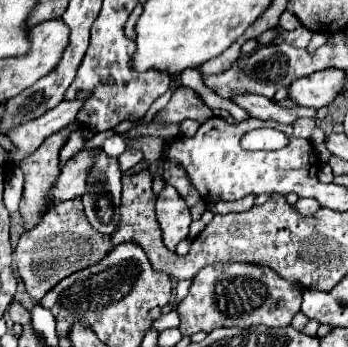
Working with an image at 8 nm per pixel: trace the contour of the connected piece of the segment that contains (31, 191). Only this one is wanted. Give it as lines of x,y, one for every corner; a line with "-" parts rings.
70,123
58,133
46,137
36,153
20,163
24,173
24,195
20,201
20,213
24,221
24,229
32,229
44,215
40,215
40,207
44,207
44,191
52,187
52,179
60,175
60,149
66,145
72,131
78,129
78,123

